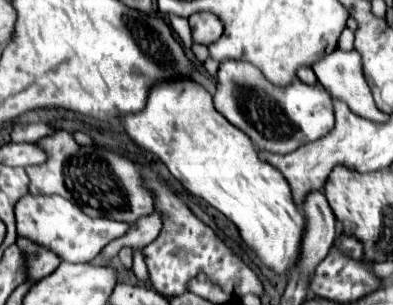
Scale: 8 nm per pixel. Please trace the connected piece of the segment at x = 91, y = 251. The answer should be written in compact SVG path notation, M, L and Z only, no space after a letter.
M22 196L16 204L16 228L18 234L58 252L64 262L90 262L96 258L104 246L126 234L130 228L128 222L116 222L108 218L90 218L74 208L68 200L60 196Z

